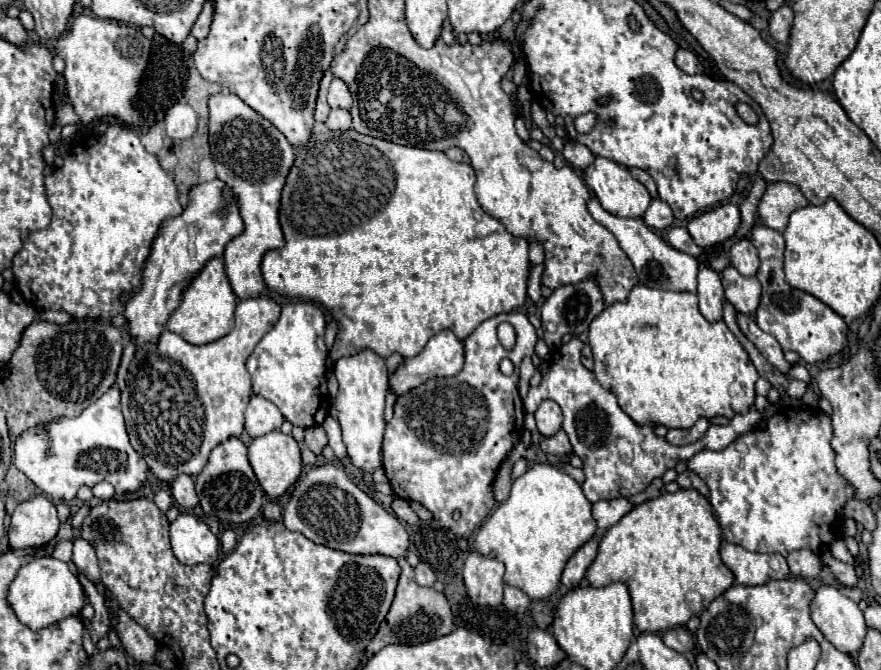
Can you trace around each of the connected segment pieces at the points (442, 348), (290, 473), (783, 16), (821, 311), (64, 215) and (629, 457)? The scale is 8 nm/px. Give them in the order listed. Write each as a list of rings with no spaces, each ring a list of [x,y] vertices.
[[[444,330],[432,336],[418,356],[404,358],[402,364],[394,372],[390,372],[388,388],[396,396],[402,396],[404,392],[424,384],[430,378],[458,374],[462,364],[464,364],[462,342],[450,330]]]
[[[274,430],[266,436],[260,436],[260,438],[254,438],[252,444],[248,446],[248,460],[250,460],[250,466],[264,490],[264,494],[270,498],[270,500],[276,500],[278,496],[282,496],[300,476],[302,472],[302,460],[300,460],[300,448],[296,444],[296,440],[288,434],[282,434],[280,430]]]
[[[780,6],[776,12],[772,12],[772,18],[770,18],[772,38],[788,44],[790,32],[792,32],[792,22],[794,22],[794,10],[790,6]]]
[[[754,226],[750,240],[760,256],[760,270],[756,278],[762,284],[762,300],[756,310],[756,324],[766,334],[772,334],[782,350],[794,350],[807,363],[814,364],[828,360],[849,344],[849,330],[846,322],[824,302],[808,292],[796,290],[786,284],[782,260],[784,260],[784,236],[768,226]]]
[[[110,124],[102,136],[80,142],[64,160],[62,168],[52,172],[44,184],[52,218],[48,228],[28,234],[22,250],[14,256],[12,270],[18,290],[38,310],[64,310],[78,320],[108,320],[122,314],[126,304],[120,296],[134,294],[142,286],[144,264],[150,256],[152,242],[160,234],[160,226],[164,220],[182,214],[174,178],[160,166],[154,154],[146,152],[134,130]]]
[[[572,338],[568,344],[562,344],[554,352],[554,356],[550,356],[548,374],[542,378],[538,388],[530,388],[528,396],[524,398],[524,406],[538,406],[544,398],[550,398],[562,408],[562,430],[568,434],[574,454],[584,462],[586,480],[582,484],[582,492],[590,502],[598,502],[604,498],[628,498],[636,492],[642,492],[654,478],[662,478],[664,472],[668,468],[674,468],[678,462],[690,460],[704,448],[722,450],[724,446],[732,444],[740,434],[752,430],[762,418],[768,418],[776,412],[774,406],[770,406],[764,414],[752,408],[744,416],[734,416],[726,426],[710,426],[704,438],[694,444],[672,446],[664,438],[658,438],[654,434],[654,426],[638,426],[636,422],[632,422],[630,416],[620,410],[616,396],[604,390],[596,382],[594,374],[582,366],[582,346],[584,344],[578,338]]]

